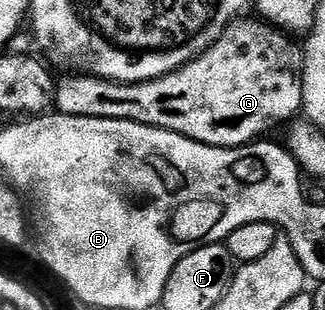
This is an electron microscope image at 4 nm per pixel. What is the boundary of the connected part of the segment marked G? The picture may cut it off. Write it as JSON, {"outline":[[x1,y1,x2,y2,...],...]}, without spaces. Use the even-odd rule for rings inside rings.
{"outline":[[244,18,233,19,221,33,220,39,212,47,206,48,197,59,183,63,169,75,145,83,114,83,110,79,97,79,94,75,65,74,68,76,56,84,55,110,61,115,129,119,185,135,211,147,245,147,259,140,263,136,260,134,275,123,287,124,301,114,304,105,304,53,301,44,293,41,285,32,255,18]]}

